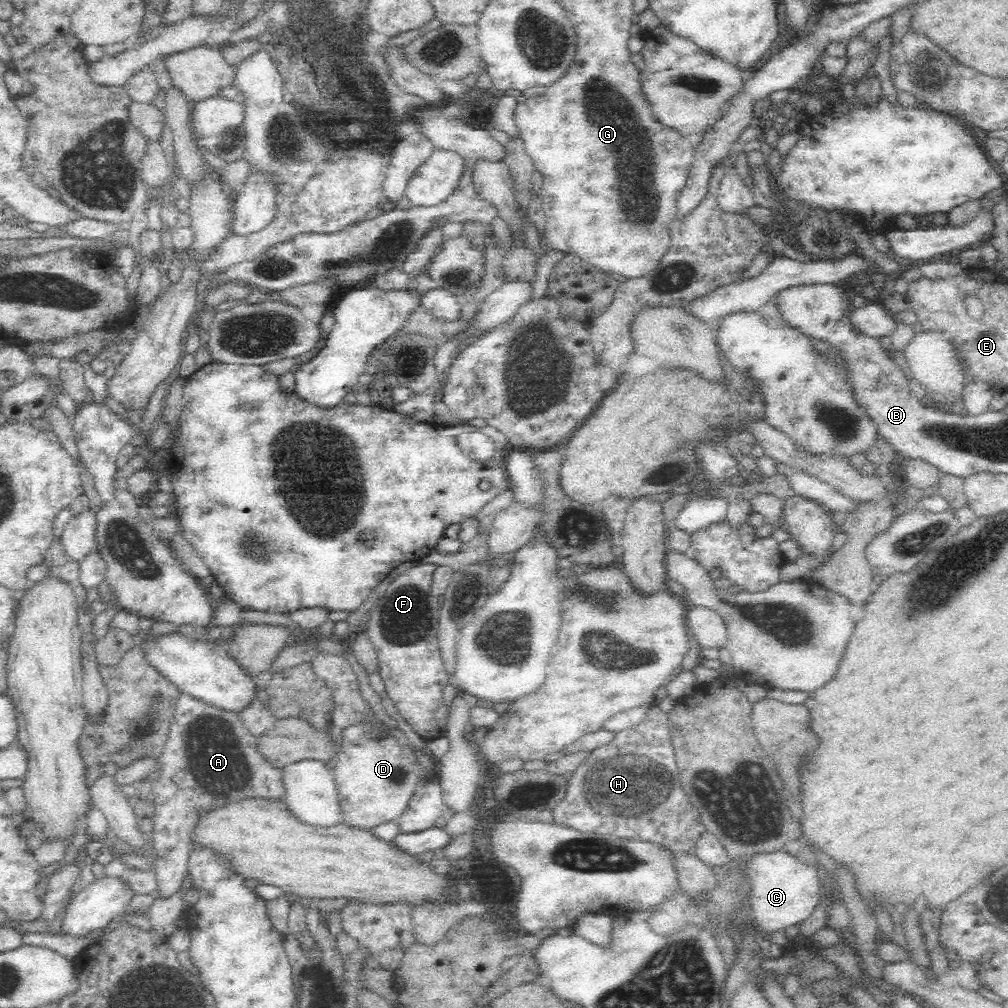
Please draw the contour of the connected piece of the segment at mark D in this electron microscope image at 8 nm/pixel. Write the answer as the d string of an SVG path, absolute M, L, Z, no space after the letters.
M356 723L341 732L341 749L331 776L342 820L366 830L397 820L414 796L417 785L424 780L418 766L396 739L370 723Z

